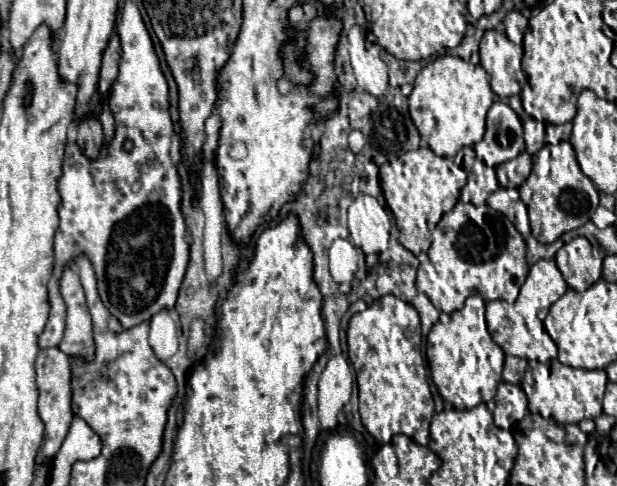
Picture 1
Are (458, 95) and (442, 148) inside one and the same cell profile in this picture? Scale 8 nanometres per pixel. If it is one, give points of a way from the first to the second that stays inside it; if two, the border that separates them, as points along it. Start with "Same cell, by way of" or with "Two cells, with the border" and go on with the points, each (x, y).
Same cell, by way of (444, 135)

